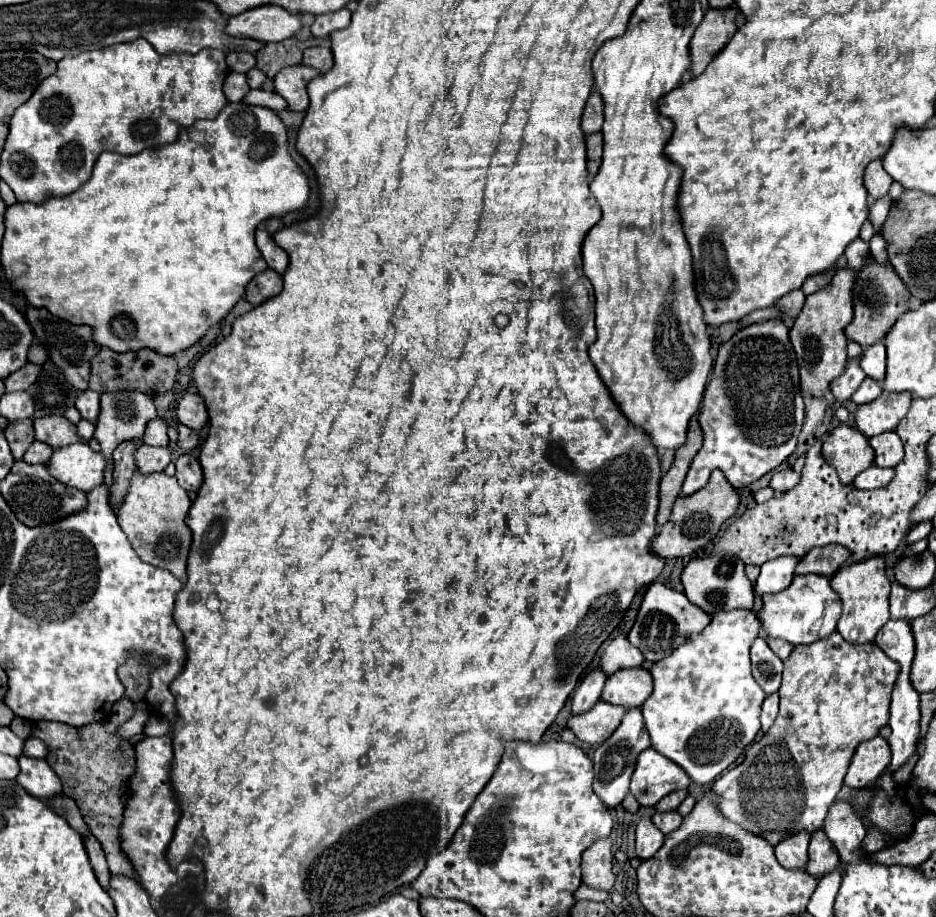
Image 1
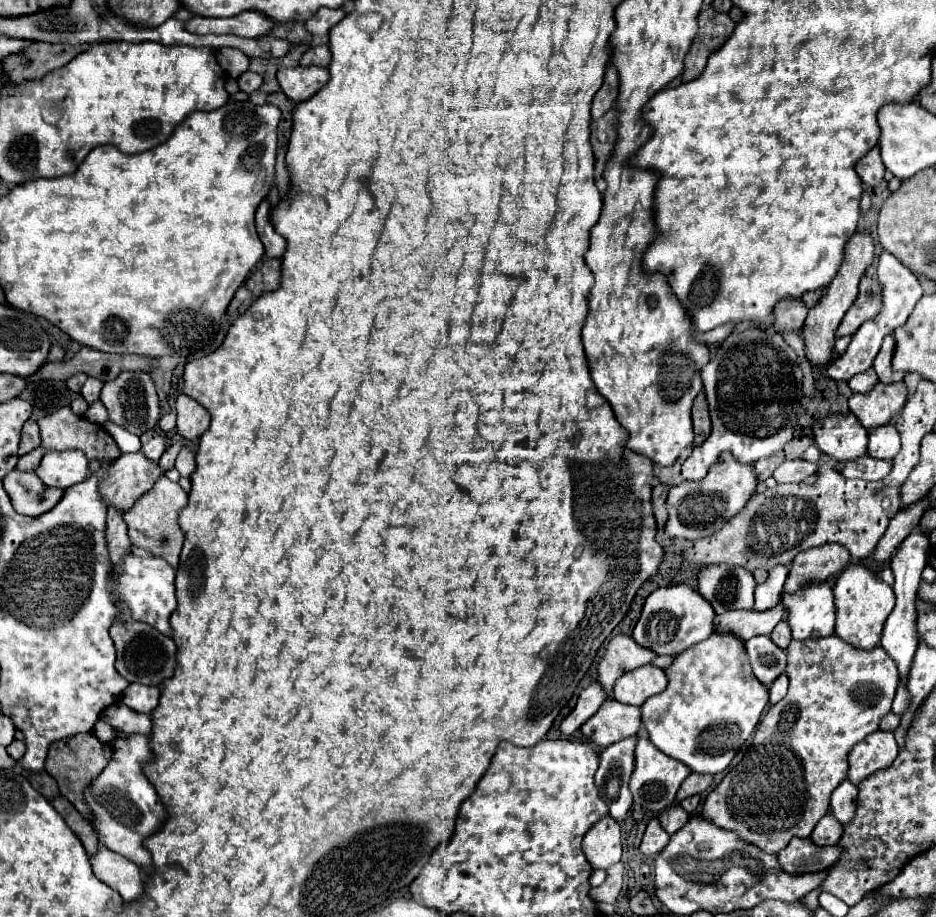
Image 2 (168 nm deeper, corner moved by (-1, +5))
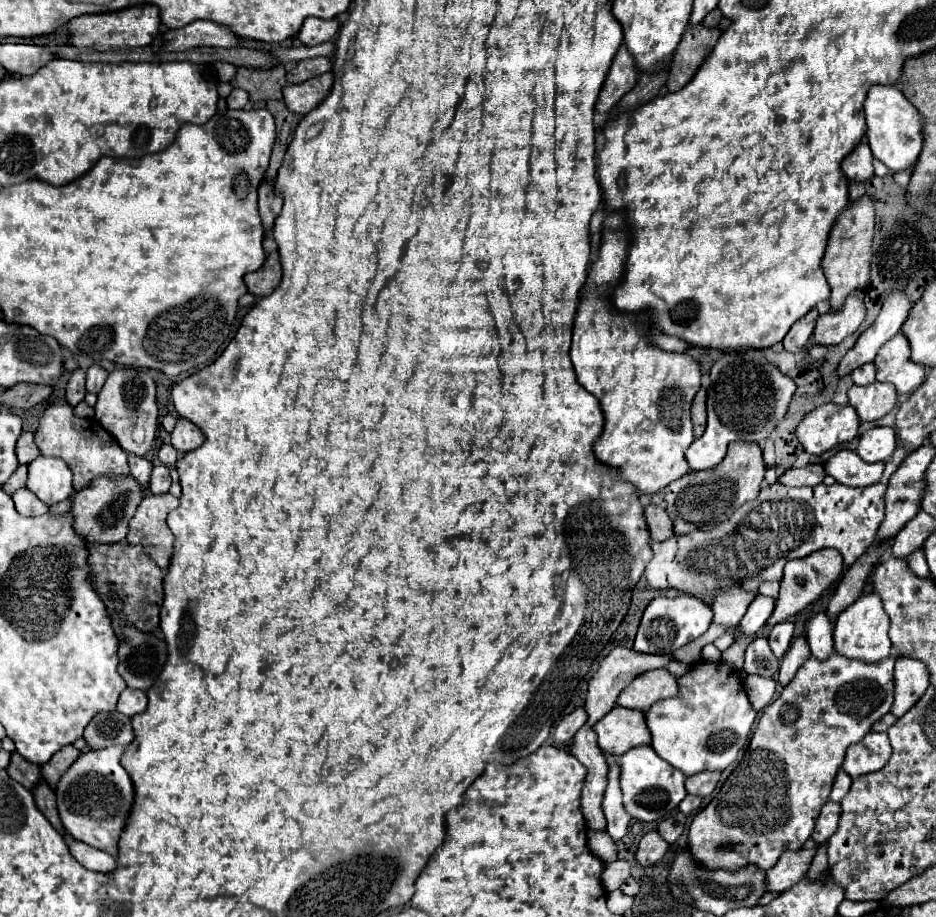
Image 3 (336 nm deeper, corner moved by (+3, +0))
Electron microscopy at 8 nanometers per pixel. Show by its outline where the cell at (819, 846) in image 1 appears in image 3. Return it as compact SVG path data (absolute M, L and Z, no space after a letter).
M827 802L827 806L821 810L821 816L819 816L813 836L811 836L815 844L827 842L835 834L837 826L839 826L839 814L841 814L841 806L837 802Z

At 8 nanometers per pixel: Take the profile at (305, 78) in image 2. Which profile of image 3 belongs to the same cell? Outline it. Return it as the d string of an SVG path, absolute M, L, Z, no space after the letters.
M325 72L317 78L309 78L307 82L301 82L301 84L287 84L283 88L285 106L291 112L307 114L329 94L331 86L333 86L333 74L331 72Z

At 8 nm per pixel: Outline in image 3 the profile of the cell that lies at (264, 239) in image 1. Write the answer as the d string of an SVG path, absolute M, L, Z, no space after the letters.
M263 182L259 186L259 216L263 222L265 234L269 234L273 230L273 222L279 216L281 206L283 206L283 198L273 192L273 184Z

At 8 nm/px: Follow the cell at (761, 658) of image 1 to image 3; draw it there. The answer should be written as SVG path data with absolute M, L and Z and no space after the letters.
M765 636L753 640L747 646L743 670L745 670L745 674L755 674L755 676L763 676L763 678L773 678L777 674L779 658L771 652Z

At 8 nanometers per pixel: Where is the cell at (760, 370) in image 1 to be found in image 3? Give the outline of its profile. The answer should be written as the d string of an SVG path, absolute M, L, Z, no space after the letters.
M763 350L723 352L721 358L711 366L709 378L707 428L705 434L687 450L689 470L713 470L723 460L731 442L743 440L761 444L765 438L771 438L777 422L785 418L795 394L795 382L781 374L781 370L765 358Z

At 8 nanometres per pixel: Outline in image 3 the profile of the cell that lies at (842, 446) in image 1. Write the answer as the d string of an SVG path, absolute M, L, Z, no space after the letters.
M823 404L811 410L795 430L799 444L815 456L859 436L859 418L851 406Z

